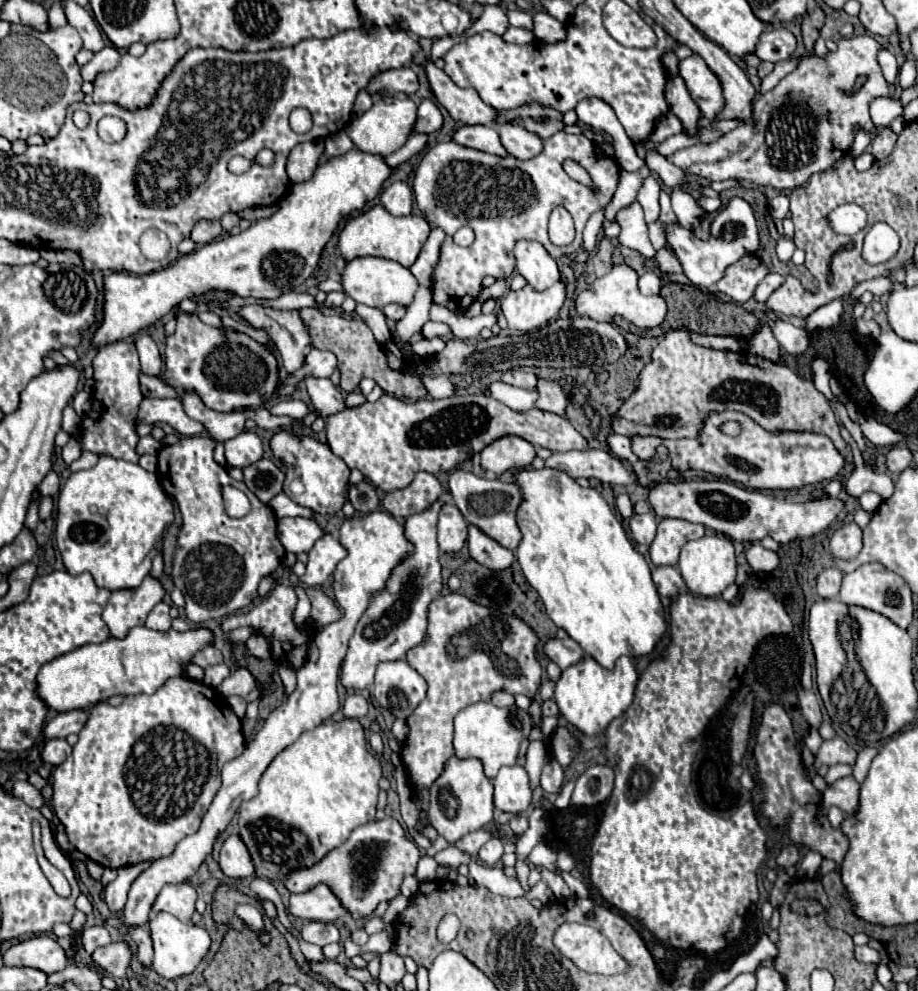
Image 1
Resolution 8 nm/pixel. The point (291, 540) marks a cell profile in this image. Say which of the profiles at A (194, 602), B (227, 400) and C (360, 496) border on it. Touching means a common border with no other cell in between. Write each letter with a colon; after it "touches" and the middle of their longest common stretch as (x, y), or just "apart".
A: touches (277, 538)
B: apart
C: apart

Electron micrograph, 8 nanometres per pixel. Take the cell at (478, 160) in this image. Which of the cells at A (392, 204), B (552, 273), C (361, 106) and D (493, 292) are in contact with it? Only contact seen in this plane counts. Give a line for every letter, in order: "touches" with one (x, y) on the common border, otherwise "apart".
A: touches (413, 192)
B: touches (534, 240)
C: apart
D: touches (502, 278)

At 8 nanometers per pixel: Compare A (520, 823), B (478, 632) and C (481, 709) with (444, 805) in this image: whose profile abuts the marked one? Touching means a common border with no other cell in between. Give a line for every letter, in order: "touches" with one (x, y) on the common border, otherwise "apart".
A: apart
B: touches (442, 770)
C: touches (477, 759)

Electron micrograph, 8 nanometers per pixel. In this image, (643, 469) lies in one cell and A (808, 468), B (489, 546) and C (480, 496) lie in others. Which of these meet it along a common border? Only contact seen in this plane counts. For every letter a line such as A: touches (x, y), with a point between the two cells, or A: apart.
A: touches (649, 458)
B: apart
C: apart

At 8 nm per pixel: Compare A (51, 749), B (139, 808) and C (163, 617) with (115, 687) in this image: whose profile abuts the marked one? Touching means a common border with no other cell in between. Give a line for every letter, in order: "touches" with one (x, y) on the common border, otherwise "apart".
A: apart
B: touches (157, 690)
C: touches (157, 630)

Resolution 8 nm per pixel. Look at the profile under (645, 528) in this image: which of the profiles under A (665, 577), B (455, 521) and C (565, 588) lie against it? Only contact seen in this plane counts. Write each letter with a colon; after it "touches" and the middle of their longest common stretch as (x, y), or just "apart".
A: apart
B: apart
C: touches (628, 532)

